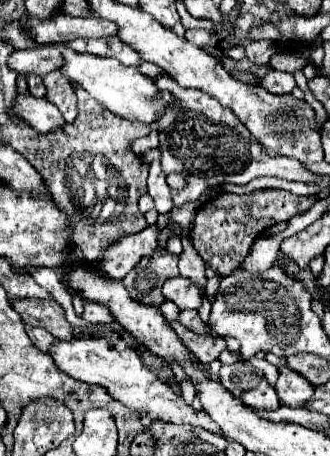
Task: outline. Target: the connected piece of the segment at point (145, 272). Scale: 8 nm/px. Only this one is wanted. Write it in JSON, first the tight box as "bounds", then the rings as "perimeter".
{"bounds":[124,255,178,305],"perimeter":[[[164,255],[164,265],[160,269],[132,269],[124,277],[126,289],[130,289],[130,295],[138,297],[138,301],[146,301],[150,305],[160,305],[164,301],[162,297],[162,283],[170,277],[178,277],[178,257],[176,255]]]}

